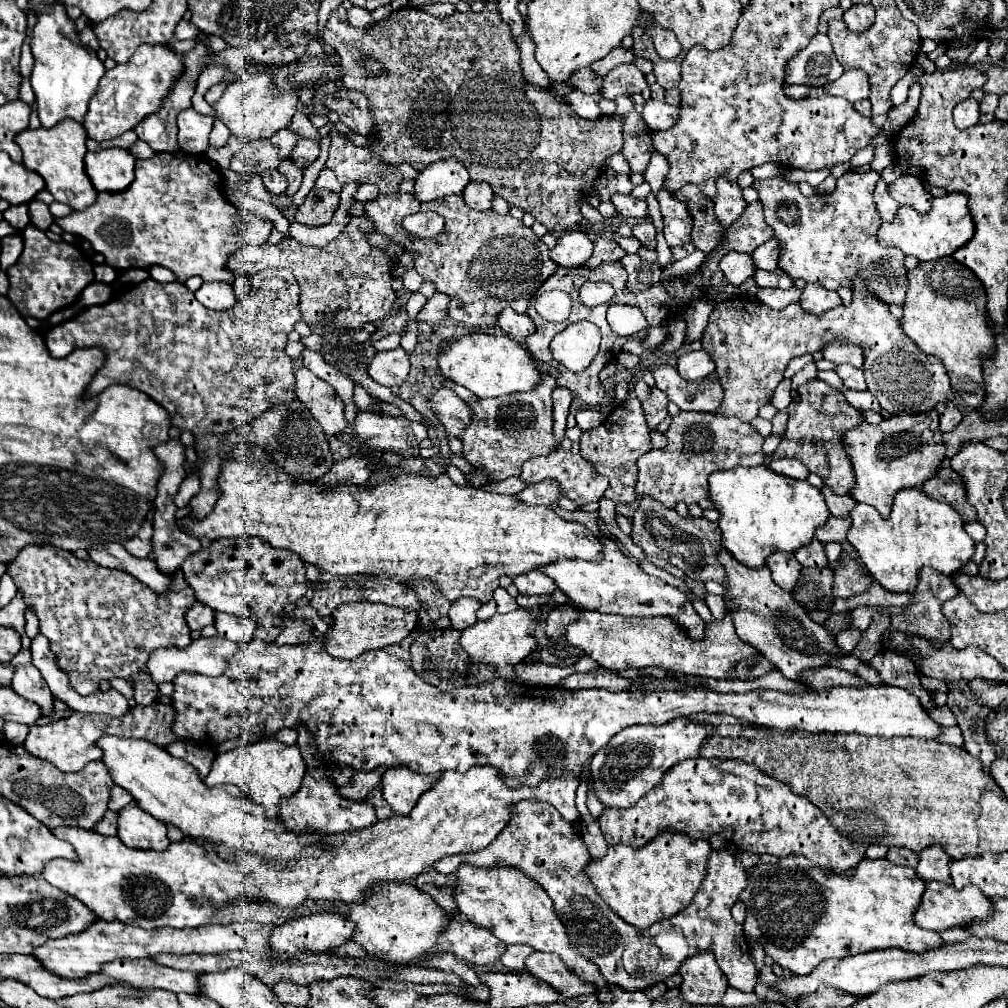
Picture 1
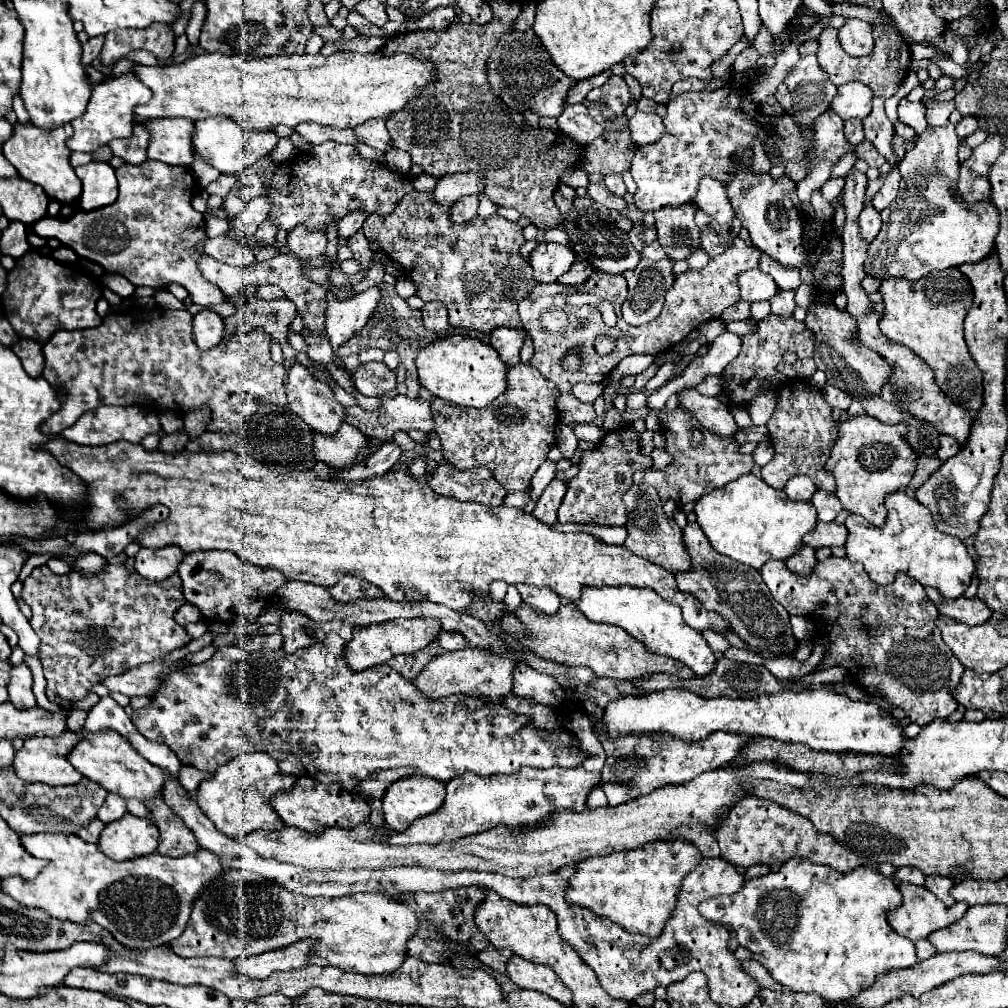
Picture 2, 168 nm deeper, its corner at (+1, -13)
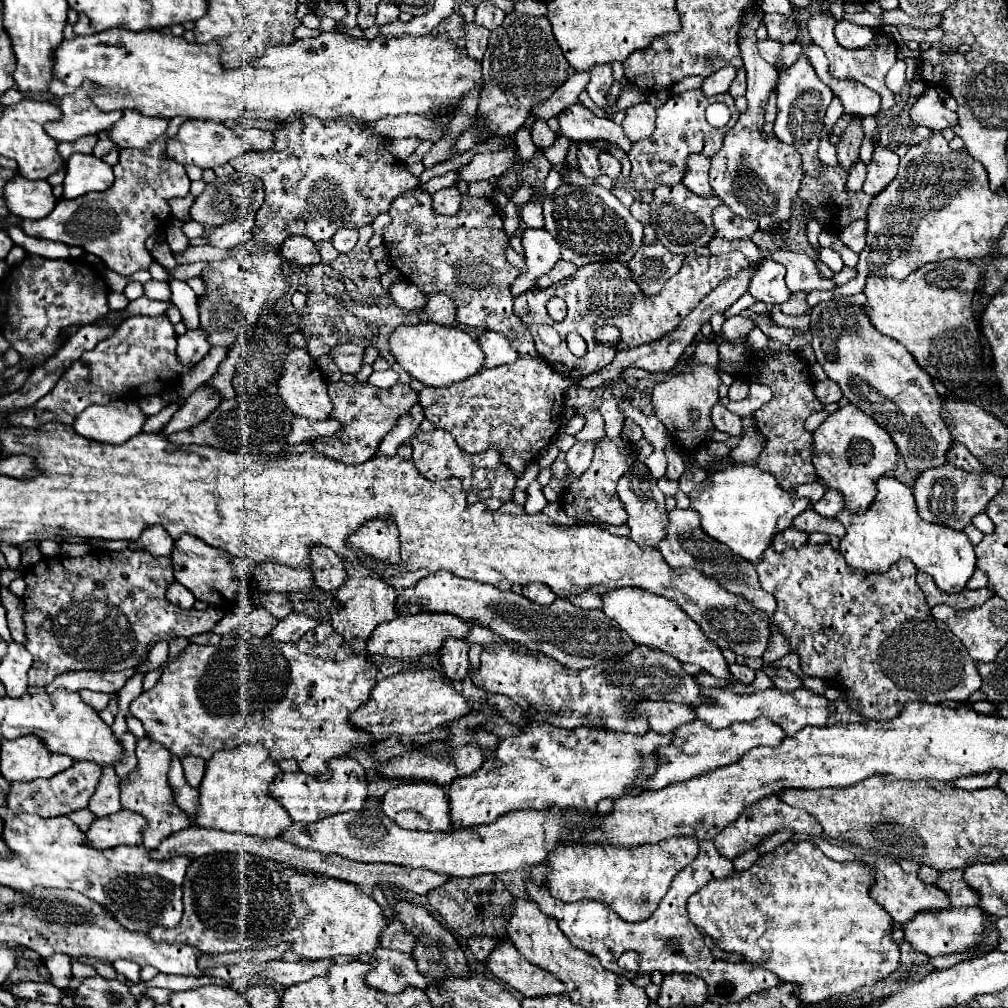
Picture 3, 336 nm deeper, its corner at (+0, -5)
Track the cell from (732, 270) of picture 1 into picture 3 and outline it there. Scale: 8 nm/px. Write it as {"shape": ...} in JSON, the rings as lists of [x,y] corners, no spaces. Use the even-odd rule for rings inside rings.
{"shape":[[[773,259],[763,261],[751,279],[749,293],[755,299],[765,301],[769,305],[785,303],[785,299],[789,299],[791,295],[791,291],[785,285],[785,267]]]}

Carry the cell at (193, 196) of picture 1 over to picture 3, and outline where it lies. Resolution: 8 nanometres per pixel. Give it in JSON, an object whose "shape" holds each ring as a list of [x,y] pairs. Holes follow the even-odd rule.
{"shape":[[[181,116],[169,119],[165,135],[149,143],[145,151],[121,149],[119,163],[113,167],[115,183],[107,191],[81,195],[77,199],[61,199],[45,219],[23,219],[19,227],[25,235],[35,239],[83,247],[101,257],[103,263],[119,275],[133,275],[139,269],[149,269],[153,257],[145,247],[147,237],[161,229],[161,219],[163,225],[169,219],[169,199],[185,197],[189,193],[191,181],[185,167],[165,157],[165,141],[173,137],[177,127],[188,119]]]}

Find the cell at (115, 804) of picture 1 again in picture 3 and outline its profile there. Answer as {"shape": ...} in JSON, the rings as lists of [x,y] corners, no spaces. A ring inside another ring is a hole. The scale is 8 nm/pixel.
{"shape":[[[103,767],[101,783],[97,785],[97,791],[93,793],[93,799],[87,807],[95,817],[113,815],[121,809],[119,805],[119,777],[113,767]]]}

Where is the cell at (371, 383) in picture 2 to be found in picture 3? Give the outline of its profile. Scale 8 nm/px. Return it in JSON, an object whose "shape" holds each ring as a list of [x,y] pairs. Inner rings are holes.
{"shape":[[[345,343],[341,347],[333,347],[333,351],[329,351],[329,355],[333,357],[333,363],[343,373],[357,373],[361,369],[363,347],[355,347],[353,343]]]}

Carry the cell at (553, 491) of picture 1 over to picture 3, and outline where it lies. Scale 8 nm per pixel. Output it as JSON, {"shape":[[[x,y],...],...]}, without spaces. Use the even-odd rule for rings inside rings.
{"shape":[[[575,441],[575,445],[567,451],[567,465],[571,465],[571,473],[563,481],[565,485],[569,485],[573,477],[579,477],[589,467],[597,443],[599,441]]]}

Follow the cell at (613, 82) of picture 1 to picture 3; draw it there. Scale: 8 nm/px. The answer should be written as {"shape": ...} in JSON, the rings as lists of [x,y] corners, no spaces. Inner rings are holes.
{"shape":[[[597,65],[597,67],[591,67],[587,71],[591,75],[589,79],[589,85],[587,85],[587,93],[589,97],[599,105],[599,107],[605,107],[605,93],[609,91],[609,87],[613,85],[613,77],[611,77],[611,65]]]}

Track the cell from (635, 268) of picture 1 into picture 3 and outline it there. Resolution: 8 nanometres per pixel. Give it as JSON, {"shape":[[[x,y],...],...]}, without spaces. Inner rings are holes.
{"shape":[[[659,241],[643,245],[637,249],[637,255],[627,263],[633,273],[635,283],[645,291],[645,295],[655,295],[661,291],[663,283],[673,277],[683,265],[683,255],[671,253]]]}

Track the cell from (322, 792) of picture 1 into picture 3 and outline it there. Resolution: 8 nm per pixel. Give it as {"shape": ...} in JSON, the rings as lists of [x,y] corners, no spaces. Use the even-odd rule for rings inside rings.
{"shape":[[[339,757],[327,763],[329,771],[325,775],[307,773],[279,773],[269,785],[269,795],[277,799],[283,809],[291,815],[295,823],[313,823],[321,817],[329,817],[345,811],[359,811],[367,799],[367,779],[365,769],[349,757]]]}

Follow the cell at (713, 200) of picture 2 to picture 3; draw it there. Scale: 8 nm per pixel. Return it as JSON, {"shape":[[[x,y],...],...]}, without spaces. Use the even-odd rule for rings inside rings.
{"shape":[[[689,155],[687,159],[687,169],[685,169],[685,179],[681,181],[687,189],[691,189],[697,195],[713,195],[713,189],[709,185],[709,157],[705,155]]]}

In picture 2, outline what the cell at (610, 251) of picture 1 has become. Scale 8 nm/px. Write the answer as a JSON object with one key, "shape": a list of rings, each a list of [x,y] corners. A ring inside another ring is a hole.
{"shape":[[[576,261],[576,265],[558,279],[558,283],[564,283],[564,285],[580,285],[588,279],[588,275],[592,275],[592,265],[584,263],[584,261]]]}

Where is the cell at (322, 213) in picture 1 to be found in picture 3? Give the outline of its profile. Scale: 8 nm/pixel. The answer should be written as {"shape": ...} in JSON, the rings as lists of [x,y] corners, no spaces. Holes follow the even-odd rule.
{"shape":[[[289,237],[281,245],[281,255],[295,267],[309,267],[321,261],[315,243],[307,237]]]}

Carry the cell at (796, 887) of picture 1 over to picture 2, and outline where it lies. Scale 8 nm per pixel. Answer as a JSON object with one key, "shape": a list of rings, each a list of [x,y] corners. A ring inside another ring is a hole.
{"shape":[[[790,859],[776,873],[748,879],[738,893],[706,899],[698,909],[706,919],[734,929],[738,943],[752,951],[754,959],[760,961],[782,987],[818,993],[822,999],[836,1005],[868,987],[876,975],[918,963],[914,943],[900,937],[888,923],[888,911],[900,907],[900,903],[902,895],[894,879],[870,867],[862,865],[850,873],[838,873],[826,865],[810,863],[808,859]]]}

